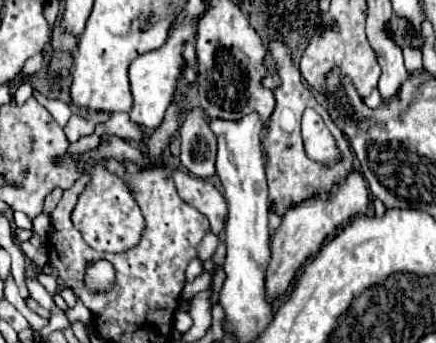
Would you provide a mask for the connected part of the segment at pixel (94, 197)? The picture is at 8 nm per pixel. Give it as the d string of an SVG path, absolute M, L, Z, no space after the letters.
M101 161L87 167L85 173L91 175L91 181L79 195L71 217L73 225L81 231L85 243L97 251L109 251L109 253L119 253L123 249L135 247L143 231L143 215L137 201L131 197L129 189L123 185L123 181L119 181L119 177L103 169Z

